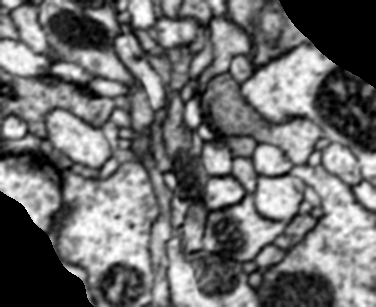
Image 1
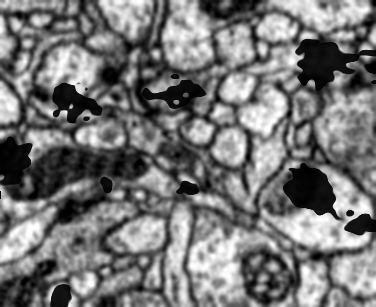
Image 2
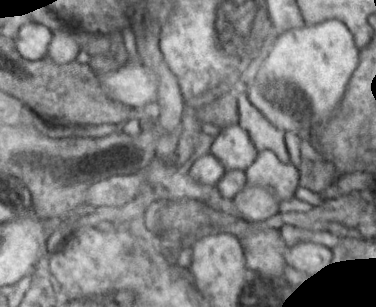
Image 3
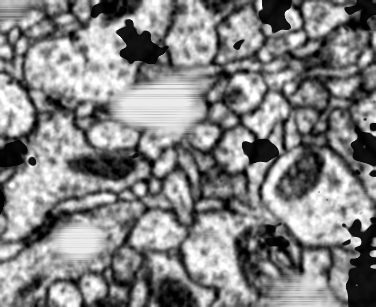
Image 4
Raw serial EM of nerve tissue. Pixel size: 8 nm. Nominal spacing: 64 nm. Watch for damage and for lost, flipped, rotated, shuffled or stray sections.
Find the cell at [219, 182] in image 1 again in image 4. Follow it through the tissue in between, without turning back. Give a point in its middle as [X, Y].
[233, 153]

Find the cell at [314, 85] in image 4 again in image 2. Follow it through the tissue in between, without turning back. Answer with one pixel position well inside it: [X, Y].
[305, 105]

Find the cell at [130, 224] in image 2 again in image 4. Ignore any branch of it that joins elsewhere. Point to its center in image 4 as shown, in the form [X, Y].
[156, 231]

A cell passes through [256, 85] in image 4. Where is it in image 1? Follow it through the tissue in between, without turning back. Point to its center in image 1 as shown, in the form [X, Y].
[271, 161]

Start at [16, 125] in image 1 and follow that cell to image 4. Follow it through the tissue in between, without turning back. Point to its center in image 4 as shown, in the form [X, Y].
[93, 288]

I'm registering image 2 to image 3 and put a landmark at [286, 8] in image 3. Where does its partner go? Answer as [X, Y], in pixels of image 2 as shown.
[317, 272]

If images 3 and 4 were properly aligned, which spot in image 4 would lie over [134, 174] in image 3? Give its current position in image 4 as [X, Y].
[130, 146]

